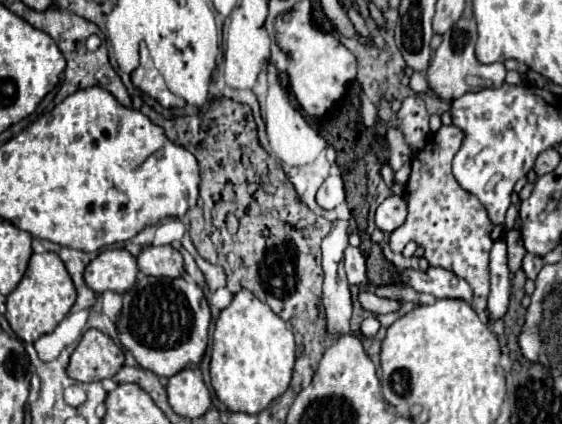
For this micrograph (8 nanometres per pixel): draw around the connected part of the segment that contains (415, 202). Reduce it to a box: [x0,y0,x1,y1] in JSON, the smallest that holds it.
[390,126,492,312]

